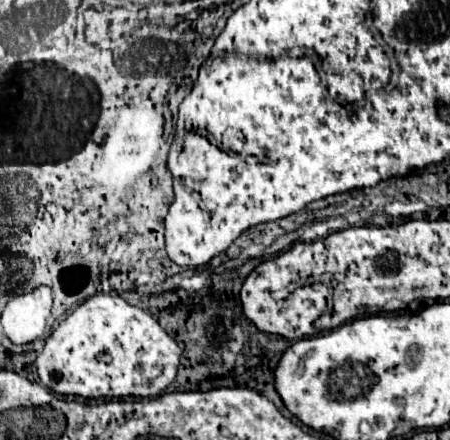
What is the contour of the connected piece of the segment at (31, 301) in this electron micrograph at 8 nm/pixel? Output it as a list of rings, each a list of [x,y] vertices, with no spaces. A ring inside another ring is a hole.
[[[45,285],[13,297],[1,313],[5,335],[15,345],[31,343],[33,339],[43,337],[47,319],[51,315],[51,301],[53,293]]]

